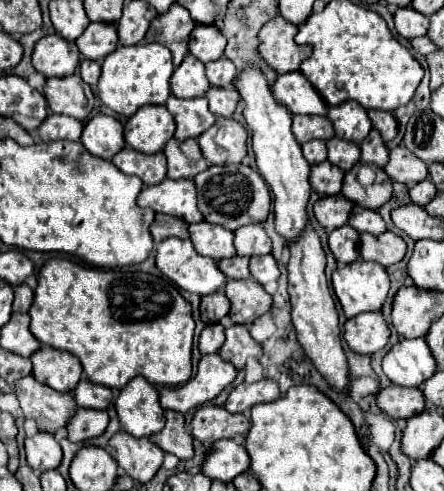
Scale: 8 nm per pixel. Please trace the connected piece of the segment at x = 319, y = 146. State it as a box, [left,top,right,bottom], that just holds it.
[303,140,327,164]

